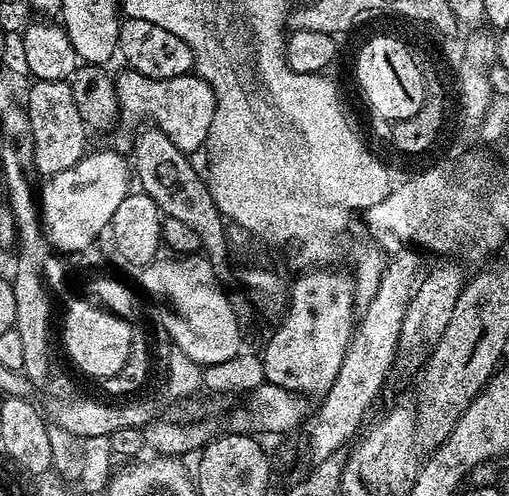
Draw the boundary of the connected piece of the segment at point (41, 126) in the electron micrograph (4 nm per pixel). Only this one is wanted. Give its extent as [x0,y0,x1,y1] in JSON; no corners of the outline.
[26,80,86,176]

